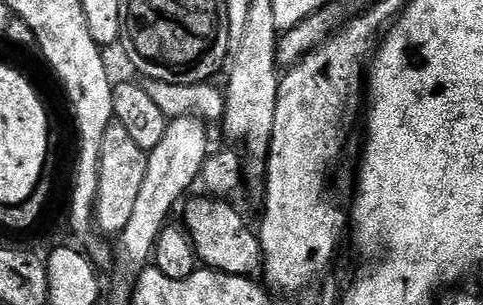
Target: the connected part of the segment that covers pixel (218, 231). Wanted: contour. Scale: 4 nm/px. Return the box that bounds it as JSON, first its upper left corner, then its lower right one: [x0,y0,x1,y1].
[183,195,263,277]

